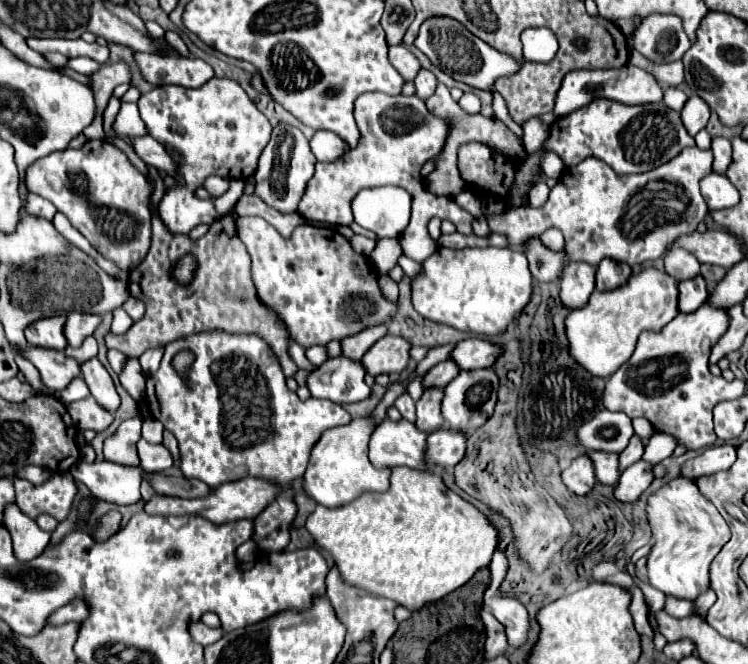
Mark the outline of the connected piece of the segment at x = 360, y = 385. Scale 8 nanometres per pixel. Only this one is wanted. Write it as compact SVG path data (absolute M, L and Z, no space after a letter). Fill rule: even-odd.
M339 355L313 371L307 379L307 387L313 397L335 403L355 403L371 393L363 377L365 369L361 361L351 361L349 357Z

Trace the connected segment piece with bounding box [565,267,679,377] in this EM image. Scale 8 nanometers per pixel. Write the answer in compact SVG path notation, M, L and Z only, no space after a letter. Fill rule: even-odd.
M647 267L641 273L633 273L619 289L599 293L593 291L587 305L569 313L565 327L569 339L569 351L573 359L595 377L609 377L623 365L635 351L637 337L647 329L661 329L673 317L677 317L677 281L675 277Z

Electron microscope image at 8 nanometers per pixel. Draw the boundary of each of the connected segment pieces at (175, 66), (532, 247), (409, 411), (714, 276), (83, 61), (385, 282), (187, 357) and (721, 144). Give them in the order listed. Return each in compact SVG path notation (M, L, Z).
M135 53L135 57L145 79L155 85L173 83L185 87L199 87L215 75L211 65L193 57L159 57L149 53Z
M537 239L527 241L527 259L531 275L537 281L555 281L561 275L561 263L565 259L563 253L553 253L545 249Z
M403 393L401 397L397 397L395 407L397 407L399 413L403 415L403 419L415 423L415 401L409 397L409 393Z
M701 265L701 273L707 279L707 283L719 283L725 277L727 269L715 267L715 265Z
M88 57L71 58L67 62L67 67L84 75L90 75L100 68L97 62Z
M379 275L379 287L383 289L385 297L391 297L391 301L397 301L397 297L399 297L397 283L389 275Z
M181 351L181 353L175 355L175 359L173 359L173 367L177 367L177 373L179 373L181 377L187 377L187 373L189 373L189 369L191 369L191 361L195 361L193 353L191 353L191 351Z
M715 137L711 149L713 149L713 155L715 155L713 171L715 173L725 173L727 171L727 165L731 163L731 143L729 143L729 139Z

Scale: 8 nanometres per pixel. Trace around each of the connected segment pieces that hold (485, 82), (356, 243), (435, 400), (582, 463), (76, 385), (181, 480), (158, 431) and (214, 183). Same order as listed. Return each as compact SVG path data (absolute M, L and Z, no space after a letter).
M449 17L427 19L419 29L415 47L421 53L425 53L431 59L431 63L437 65L443 73L449 73L449 75L453 75L453 79L457 79L461 83L469 83L477 89L491 89L495 79L515 75L521 69L521 63L515 61L509 53L501 53L501 51L493 49L491 45L487 45L485 41L481 41L473 33L469 33L461 23L457 23Z
M354 235L349 240L355 252L368 257L375 247L376 241L361 235Z
M427 387L417 401L417 427L421 431L435 431L443 427L443 415L439 409L439 401L443 401L443 387Z
M581 455L571 461L567 469L563 469L563 481L569 491L577 495L587 495L595 487L595 467L587 455Z
M77 377L63 393L59 393L59 397L61 397L61 401L65 403L65 405L69 405L69 403L73 403L73 401L79 401L79 399L83 399L83 397L87 397L89 395L89 387L87 387L87 383L83 381L83 377Z
M151 475L149 477L155 491L161 495L173 495L173 497L207 497L211 493L211 487L205 485L199 479L187 479L187 477L163 477L163 475Z
M144 417L141 437L153 445L159 445L163 442L163 425L157 419Z
M209 177L207 181L205 181L205 185L203 185L211 195L213 195L213 199L215 197L219 197L219 195L223 195L225 191L227 191L227 187L229 187L229 181L227 179L223 179L223 177Z

